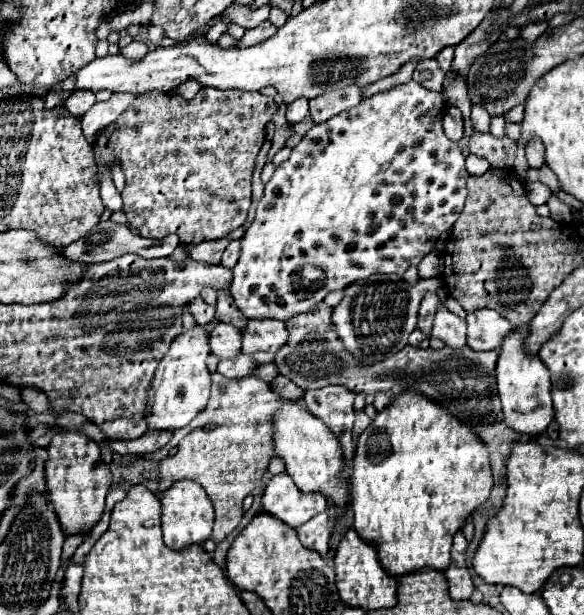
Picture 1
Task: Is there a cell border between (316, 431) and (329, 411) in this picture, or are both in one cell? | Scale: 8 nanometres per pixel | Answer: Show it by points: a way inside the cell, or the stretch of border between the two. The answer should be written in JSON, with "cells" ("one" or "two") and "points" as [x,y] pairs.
{"cells":"two","points":[[301,401],[304,409],[307,409],[313,416],[320,418],[320,421],[323,421],[339,439],[344,452],[344,475],[346,477],[349,476]]}

